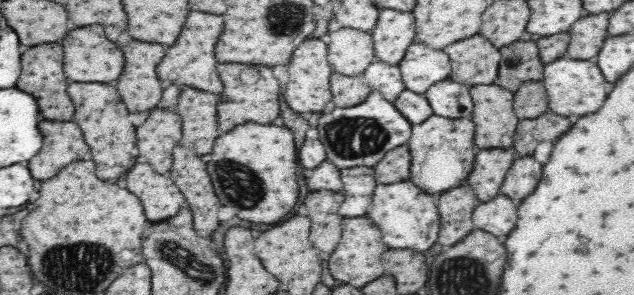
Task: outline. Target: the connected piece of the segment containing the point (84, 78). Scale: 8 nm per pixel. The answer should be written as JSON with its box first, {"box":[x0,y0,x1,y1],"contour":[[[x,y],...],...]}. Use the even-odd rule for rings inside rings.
{"box":[64,26,124,82],"contour":[[[84,26],[70,30],[64,40],[64,74],[72,82],[112,82],[124,68],[122,50],[104,36],[102,26]]]}

